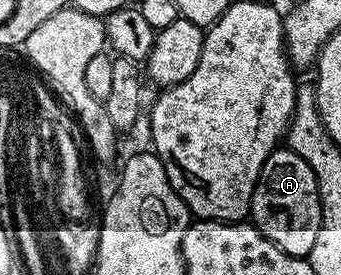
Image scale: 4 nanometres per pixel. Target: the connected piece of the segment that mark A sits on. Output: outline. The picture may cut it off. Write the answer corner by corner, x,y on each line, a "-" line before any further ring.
277,148
262,164
258,184
252,193
250,222
282,252
295,258
308,258
320,230
322,208
314,172
306,160
289,148

